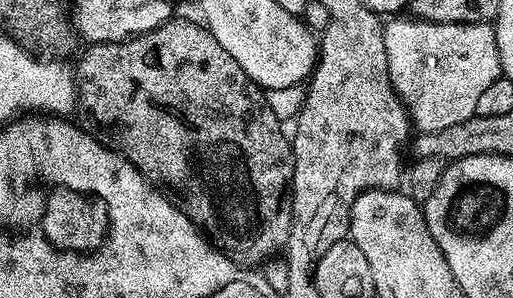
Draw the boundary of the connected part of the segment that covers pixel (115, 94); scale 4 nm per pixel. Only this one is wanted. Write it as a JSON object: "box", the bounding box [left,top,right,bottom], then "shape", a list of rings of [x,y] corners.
{"box":[76,18,294,260],"shape":[[[171,18],[166,24],[160,25],[156,30],[145,32],[142,36],[131,36],[128,40],[122,40],[119,44],[91,44],[77,57],[76,63],[76,83],[78,85],[78,102],[76,105],[76,120],[81,127],[86,129],[89,136],[95,136],[105,148],[112,148],[115,152],[121,152],[126,157],[126,161],[132,166],[136,166],[136,170],[140,170],[140,174],[145,180],[149,180],[151,184],[157,186],[161,191],[165,192],[175,204],[178,205],[180,211],[193,223],[198,225],[199,229],[208,237],[211,244],[222,246],[226,236],[243,236],[246,241],[242,244],[242,252],[250,260],[262,260],[273,257],[273,252],[285,249],[286,240],[290,237],[290,225],[294,223],[294,202],[292,199],[292,185],[294,183],[294,150],[291,141],[282,133],[284,128],[283,121],[276,118],[276,114],[272,114],[272,106],[268,106],[263,89],[256,84],[251,84],[250,80],[244,74],[244,70],[240,70],[240,66],[236,62],[236,58],[232,58],[232,54],[228,54],[228,50],[224,50],[224,46],[220,46],[220,42],[216,42],[216,38],[211,34],[210,29],[203,26],[201,23],[193,24],[190,20],[178,20],[179,18]]]}

